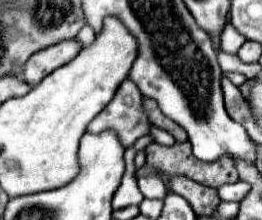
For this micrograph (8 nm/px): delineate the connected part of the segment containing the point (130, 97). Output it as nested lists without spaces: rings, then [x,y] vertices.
[[[124,80],[108,106],[88,124],[88,134],[114,132],[124,148],[130,148],[140,136],[148,134],[150,120],[142,110],[142,94],[132,80]]]

